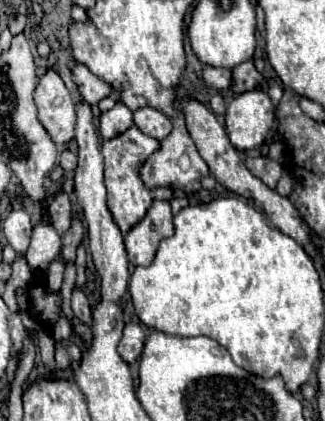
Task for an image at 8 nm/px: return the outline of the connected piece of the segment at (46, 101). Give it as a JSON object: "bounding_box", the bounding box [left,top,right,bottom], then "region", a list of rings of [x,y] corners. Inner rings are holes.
{"bounding_box":[34,69,74,145],"region":[[[48,69],[34,91],[34,103],[38,107],[38,119],[56,145],[64,145],[74,139],[74,101],[54,69]]]}

